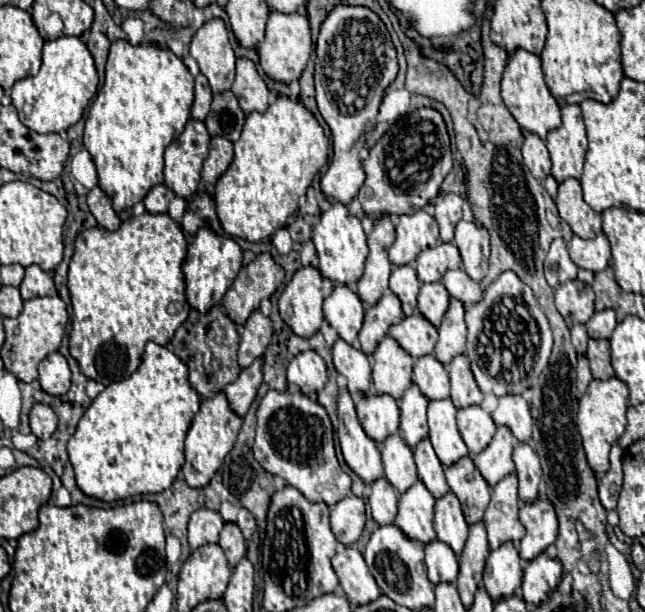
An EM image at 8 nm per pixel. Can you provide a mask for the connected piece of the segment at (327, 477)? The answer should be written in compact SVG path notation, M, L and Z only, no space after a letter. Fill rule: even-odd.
M271 390L265 394L257 408L253 454L265 472L281 476L309 502L325 502L331 506L351 494L351 478L341 470L335 456L331 420L321 404L301 392L281 394Z

